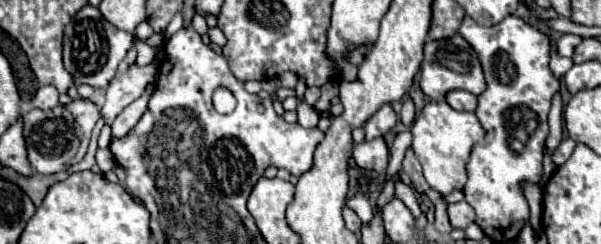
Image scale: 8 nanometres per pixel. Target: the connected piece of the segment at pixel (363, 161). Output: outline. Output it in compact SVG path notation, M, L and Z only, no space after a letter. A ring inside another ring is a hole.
M373 139L373 141L363 141L357 143L353 149L353 159L357 167L361 169L375 169L379 176L369 184L369 192L372 193L385 180L385 167L387 167L387 145L385 139Z

